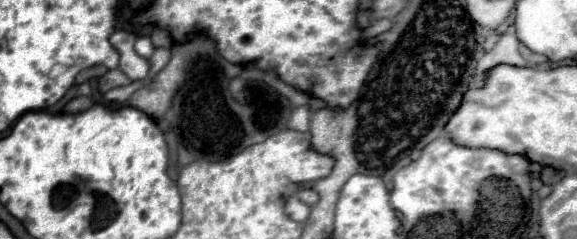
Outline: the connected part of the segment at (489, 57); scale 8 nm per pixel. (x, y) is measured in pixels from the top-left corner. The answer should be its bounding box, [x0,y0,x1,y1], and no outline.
[474,25,526,85]

